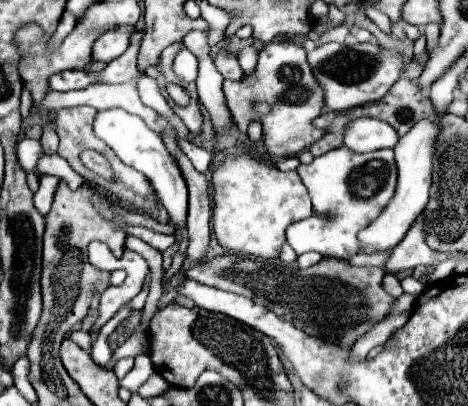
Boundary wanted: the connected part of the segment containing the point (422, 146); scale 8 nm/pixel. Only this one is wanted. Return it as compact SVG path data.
M419 121L415 127L399 139L395 145L395 161L397 161L397 189L393 199L387 203L387 207L379 213L379 217L369 223L363 231L359 231L359 253L373 255L381 251L391 251L397 243L403 241L419 213L423 213L427 201L429 201L429 187L431 187L431 161L435 153L435 137L439 135L439 123L437 121Z

